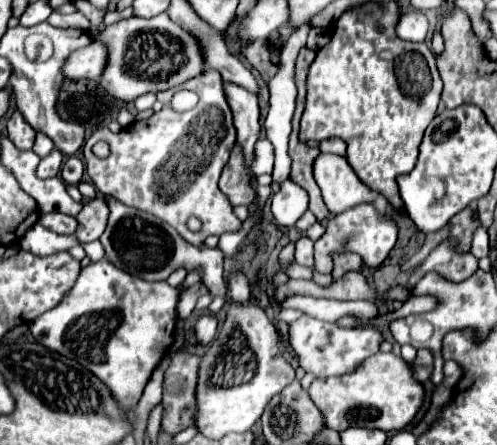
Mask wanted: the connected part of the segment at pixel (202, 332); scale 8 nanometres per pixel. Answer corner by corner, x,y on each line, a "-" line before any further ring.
202,314
196,322
196,338
200,344
210,344
212,338
216,336
218,328
218,318
212,314

